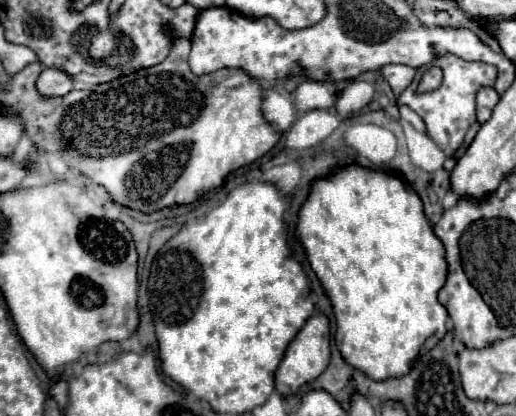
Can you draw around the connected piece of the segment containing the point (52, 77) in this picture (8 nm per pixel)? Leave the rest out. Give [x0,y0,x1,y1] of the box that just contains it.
[38,69,72,97]

